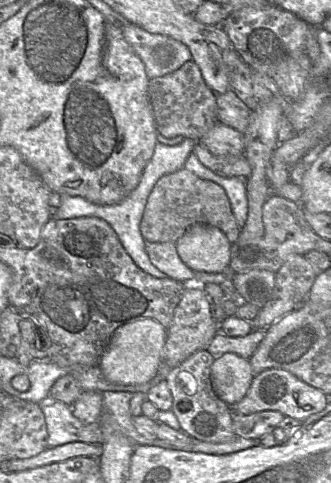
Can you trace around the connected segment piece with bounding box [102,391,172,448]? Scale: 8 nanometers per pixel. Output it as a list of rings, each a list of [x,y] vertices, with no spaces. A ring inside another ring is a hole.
[[[105,391],[103,395],[103,410],[115,420],[118,427],[134,444],[160,446],[164,448],[171,448],[169,444],[156,438],[155,440],[147,439],[137,432],[133,425],[133,416],[130,412],[130,399],[132,393],[129,391]]]

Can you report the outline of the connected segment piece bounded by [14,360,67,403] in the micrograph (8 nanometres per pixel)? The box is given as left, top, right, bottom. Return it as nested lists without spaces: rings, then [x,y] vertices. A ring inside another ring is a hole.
[[[38,360],[32,361],[23,368],[22,373],[24,369],[29,379],[29,389],[20,392],[14,388],[14,391],[17,393],[17,398],[35,403],[42,402],[49,395],[54,382],[67,373],[67,369],[54,363],[45,363]]]

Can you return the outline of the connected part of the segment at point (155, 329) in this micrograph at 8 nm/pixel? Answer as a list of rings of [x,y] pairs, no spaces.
[[[151,318],[128,322],[118,327],[103,351],[99,365],[104,377],[112,383],[144,384],[154,378],[163,365],[163,351],[167,332]]]

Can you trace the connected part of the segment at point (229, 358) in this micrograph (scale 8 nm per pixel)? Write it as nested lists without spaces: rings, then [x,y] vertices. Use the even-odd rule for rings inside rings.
[[[225,353],[214,359],[210,376],[216,395],[233,407],[246,395],[254,374],[248,359]]]

